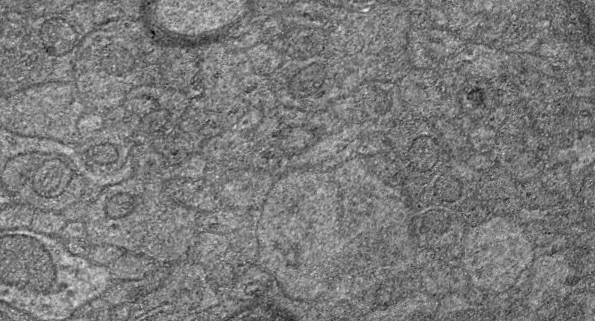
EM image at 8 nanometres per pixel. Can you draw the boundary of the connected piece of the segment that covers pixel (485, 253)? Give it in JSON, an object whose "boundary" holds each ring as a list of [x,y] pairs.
{"boundary":[[[491,213],[485,220],[467,227],[461,241],[460,265],[466,272],[470,286],[506,295],[519,274],[530,267],[537,256],[537,246],[528,236],[524,225],[514,215]]]}

